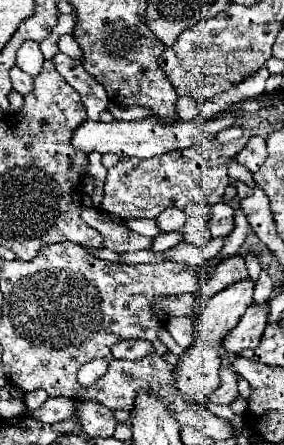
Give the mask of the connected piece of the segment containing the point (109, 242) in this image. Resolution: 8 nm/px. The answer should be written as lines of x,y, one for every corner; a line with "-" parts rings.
84,209
82,219
94,227
102,237
104,237
104,247
116,253
128,253
128,251
140,251
140,249
150,249
152,239
142,237
138,233
130,233
124,225
114,223
106,213
96,211
96,209

